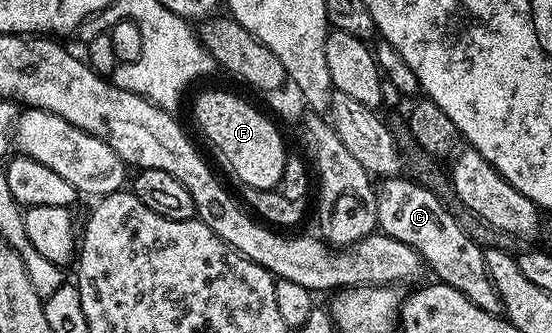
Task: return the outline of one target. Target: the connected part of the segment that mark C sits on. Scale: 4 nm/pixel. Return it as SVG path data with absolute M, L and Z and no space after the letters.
M383 177L378 180L375 189L375 201L377 203L377 227L382 234L393 237L397 241L405 241L405 245L412 247L423 258L426 270L430 274L432 271L438 282L449 285L457 289L457 293L469 297L469 301L473 301L477 309L485 309L485 313L490 315L499 315L502 312L501 297L493 283L487 279L483 257L484 248L473 242L463 232L461 225L457 225L455 218L447 212L443 202L432 191L407 177Z

